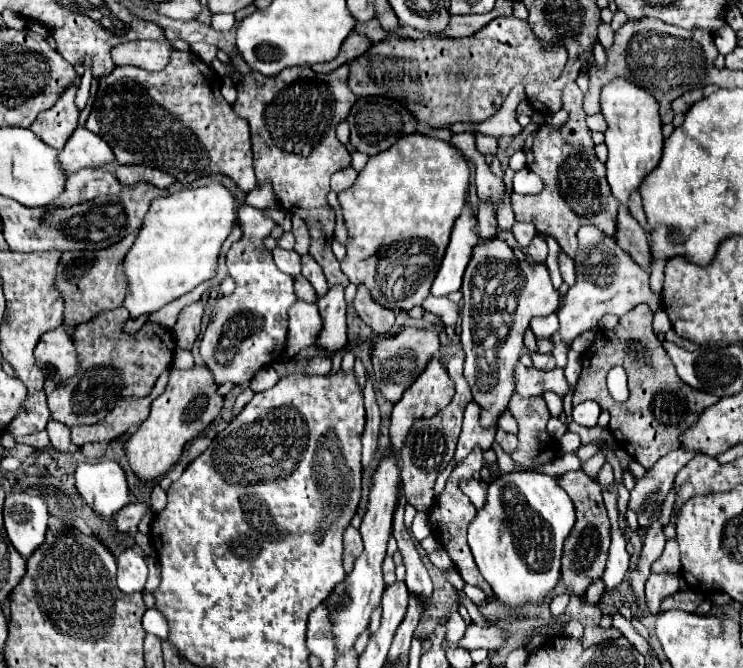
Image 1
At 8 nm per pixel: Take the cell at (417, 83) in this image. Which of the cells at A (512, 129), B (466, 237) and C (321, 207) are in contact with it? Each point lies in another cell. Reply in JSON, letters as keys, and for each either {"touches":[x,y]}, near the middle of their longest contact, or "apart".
{"A":{"touches":[489,117]},"B":"apart","C":{"touches":[348,83]}}

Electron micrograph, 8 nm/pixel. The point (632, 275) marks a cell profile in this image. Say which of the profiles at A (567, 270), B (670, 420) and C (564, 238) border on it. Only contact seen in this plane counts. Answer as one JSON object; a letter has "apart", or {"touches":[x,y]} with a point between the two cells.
{"A":{"touches":[574,272]},"B":{"touches":[637,305]},"C":{"touches":[596,227]}}

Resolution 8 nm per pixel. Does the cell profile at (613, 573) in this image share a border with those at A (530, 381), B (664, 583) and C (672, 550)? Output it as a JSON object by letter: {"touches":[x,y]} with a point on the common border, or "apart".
{"A":"apart","B":"apart","C":"apart"}

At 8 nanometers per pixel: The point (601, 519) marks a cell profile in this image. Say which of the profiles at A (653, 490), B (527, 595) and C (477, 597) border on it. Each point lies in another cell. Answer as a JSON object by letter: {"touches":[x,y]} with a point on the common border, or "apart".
{"A":"apart","B":{"touches":[574,511]},"C":"apart"}

